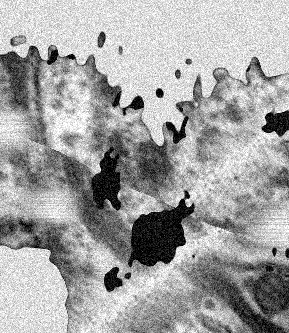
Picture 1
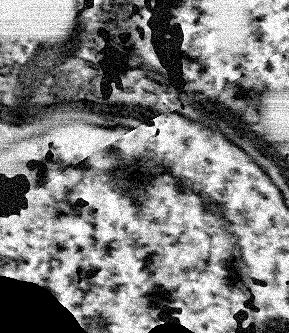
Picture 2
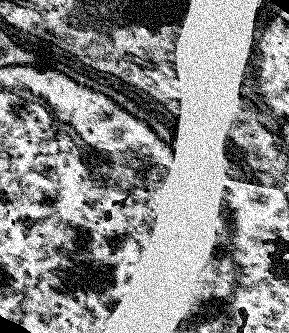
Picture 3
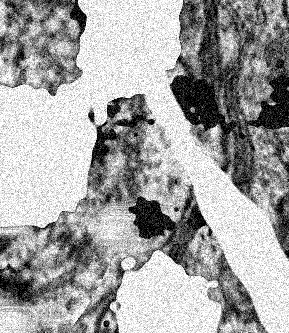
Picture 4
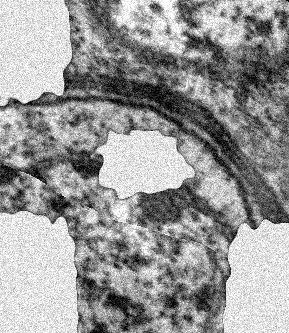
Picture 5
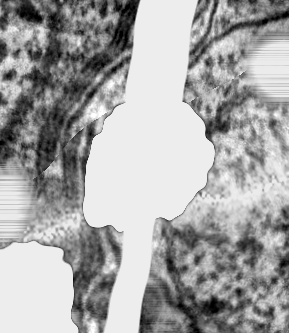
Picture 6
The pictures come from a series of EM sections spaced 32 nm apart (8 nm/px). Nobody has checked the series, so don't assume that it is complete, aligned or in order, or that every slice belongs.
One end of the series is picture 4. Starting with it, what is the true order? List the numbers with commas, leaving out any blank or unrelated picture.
4, 3, 1, 5, 6, 2

